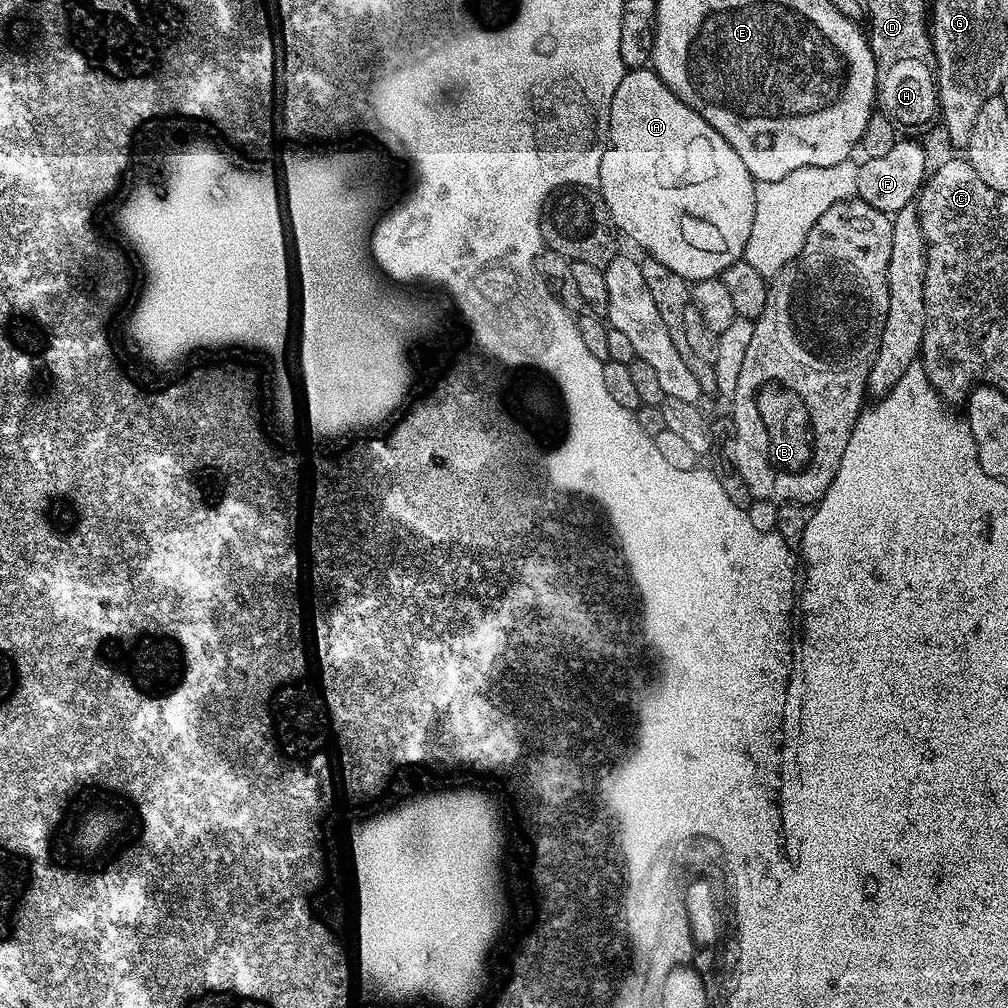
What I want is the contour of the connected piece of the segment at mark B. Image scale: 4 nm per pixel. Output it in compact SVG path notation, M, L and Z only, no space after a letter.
M853 198L832 204L830 210L814 222L810 234L806 234L806 242L802 250L782 270L771 277L768 286L766 306L760 317L752 325L750 346L746 349L742 370L739 371L738 386L734 392L732 411L732 428L736 437L732 440L732 460L735 472L746 482L753 497L768 499L781 504L815 505L826 494L838 466L842 462L842 454L846 454L846 442L850 442L850 434L860 417L868 392L868 375L870 366L874 366L874 358L878 358L882 330L886 326L886 310L890 306L890 290L888 289L888 267L890 266L890 242L892 241L892 216L882 210L874 210L874 206L865 200Z

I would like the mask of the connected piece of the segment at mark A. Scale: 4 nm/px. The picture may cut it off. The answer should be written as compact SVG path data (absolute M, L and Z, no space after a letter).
M651 67L630 68L625 71L622 82L618 82L618 90L614 90L614 102L610 102L608 145L602 154L602 170L598 185L600 197L606 202L617 229L623 235L625 232L638 247L648 251L647 255L651 259L662 262L662 266L670 266L670 270L674 270L674 274L678 274L683 280L715 280L744 255L746 242L750 238L750 226L754 226L756 186L757 181L752 179L750 170L746 170L746 162L742 162L742 158L734 154L730 142L726 142L726 138L722 138L722 134L718 134L718 130L714 130L714 126L710 126L710 122L706 122L702 114L686 106L686 102L682 102L682 98L678 98L678 94L674 94L674 90L670 90L670 86L666 86L666 82L662 82L662 78L658 78L658 74L653 72Z

